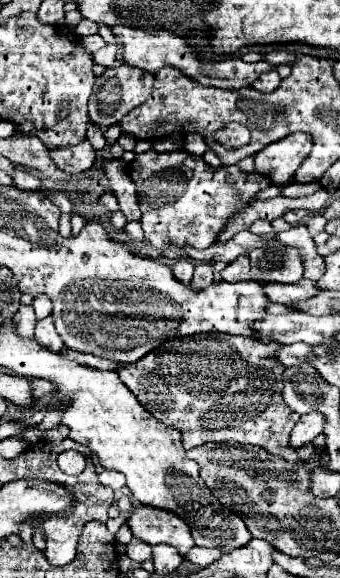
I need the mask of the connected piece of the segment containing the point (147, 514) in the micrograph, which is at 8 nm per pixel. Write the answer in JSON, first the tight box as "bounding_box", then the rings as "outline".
{"bounding_box":[125,506,193,556],"outline":[[[137,506],[125,524],[131,528],[135,538],[145,540],[151,546],[171,544],[183,556],[193,548],[189,526],[173,512],[157,510],[151,506]]]}

